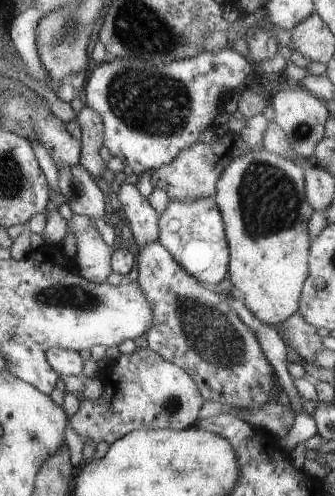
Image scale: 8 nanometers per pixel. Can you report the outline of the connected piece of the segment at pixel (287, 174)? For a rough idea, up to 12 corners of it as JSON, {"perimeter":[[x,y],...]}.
{"perimeter":[[232,158],[214,195],[244,305],[278,326],[308,277],[304,169]]}

